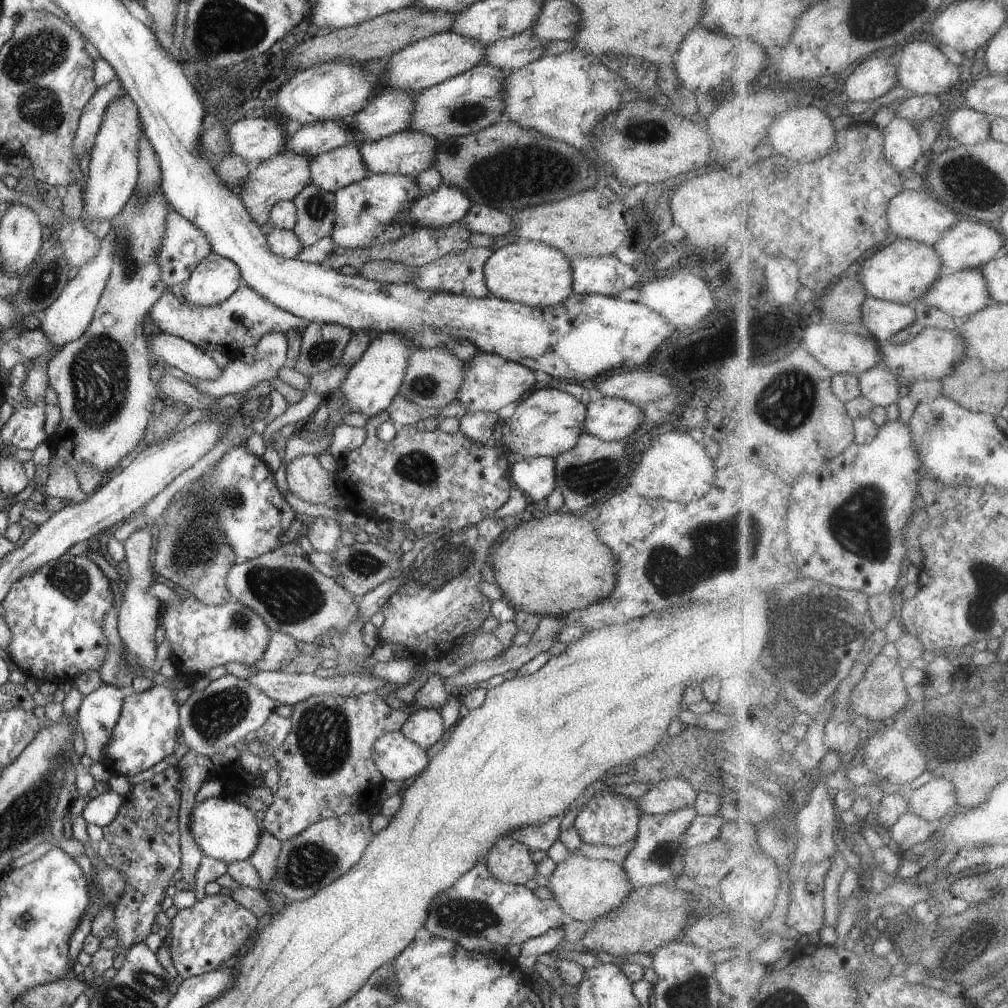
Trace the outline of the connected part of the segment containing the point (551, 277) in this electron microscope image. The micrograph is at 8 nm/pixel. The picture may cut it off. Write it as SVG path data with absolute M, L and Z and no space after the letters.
M519 240L508 244L492 253L483 273L490 295L531 307L555 307L574 294L570 260L546 243Z

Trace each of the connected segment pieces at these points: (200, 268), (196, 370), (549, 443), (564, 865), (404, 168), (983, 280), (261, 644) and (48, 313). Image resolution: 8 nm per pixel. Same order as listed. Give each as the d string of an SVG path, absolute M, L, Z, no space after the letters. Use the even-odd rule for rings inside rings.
M212 254L192 271L183 296L191 305L214 306L230 298L241 284L238 265L230 259Z
M162 333L150 336L149 342L152 343L151 355L154 358L165 360L166 364L180 368L192 378L213 381L222 374L223 370L207 351L183 338Z
M534 390L516 404L510 418L500 422L498 441L513 458L552 457L572 450L585 432L587 406L559 390Z
M577 851L557 864L548 882L547 887L552 891L554 899L558 901L563 911L575 920L588 923L602 918L619 907L635 888L621 864L608 859L589 859Z
M406 129L377 141L364 141L359 151L371 173L390 173L413 179L419 172L434 166L438 139L428 133Z
M982 268L968 269L955 275L944 274L943 278L931 288L923 302L929 306L944 310L953 318L972 318L994 304L996 300L992 296L987 274Z
M182 596L181 601L176 607L167 607L161 601L159 626L162 626L165 632L165 639L170 642L172 656L177 670L177 679L194 683L200 677L204 677L210 668L216 668L220 664L227 662L240 662L254 669L255 664L262 658L266 647L269 645L272 632L264 619L257 615L251 608L242 604L238 599L229 600L223 605L205 605L195 596Z
M112 231L107 237L101 239L101 249L93 258L93 261L84 267L80 267L76 277L66 284L60 296L47 309L40 312L41 323L38 328L47 335L48 340L56 349L60 349L66 343L80 338L86 332L88 325L94 318L99 298L109 279L113 267L114 253Z

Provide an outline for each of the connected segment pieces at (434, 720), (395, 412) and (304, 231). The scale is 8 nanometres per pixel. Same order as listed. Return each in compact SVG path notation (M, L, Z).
M418 709L416 713L408 715L400 731L404 733L404 736L407 736L425 750L434 746L440 738L446 738L448 733L442 723L440 712L436 709Z
M398 393L388 406L386 412L389 414L390 420L397 426L416 425L420 420L436 418L442 420L438 415L437 408L424 408L416 403L410 402L405 396Z
M311 182L292 201L296 205L297 210L297 221L293 231L302 241L304 247L318 242L324 237L331 236L333 224L335 223L335 193L322 190Z

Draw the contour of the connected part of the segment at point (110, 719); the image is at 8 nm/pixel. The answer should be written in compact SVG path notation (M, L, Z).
M102 683L100 687L85 696L77 712L77 728L86 744L86 754L100 761L105 757L105 746L120 718L124 699L129 688Z

